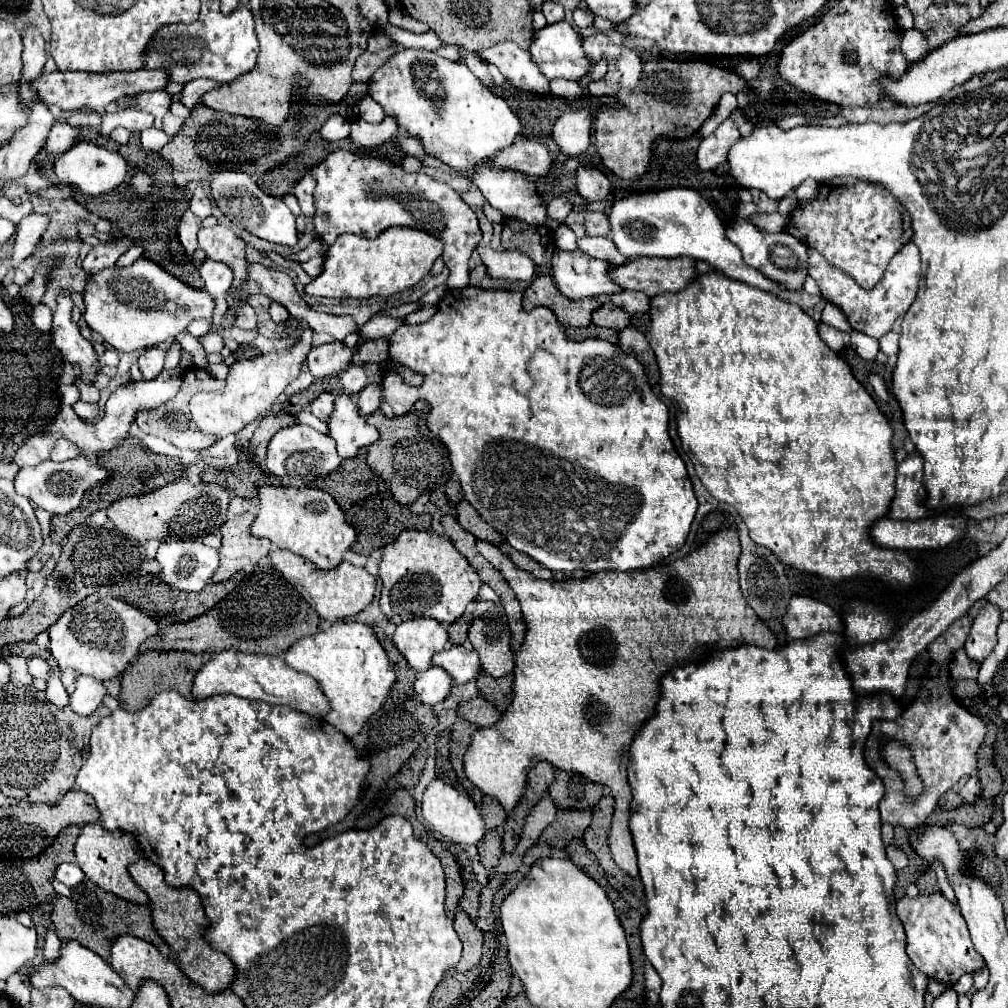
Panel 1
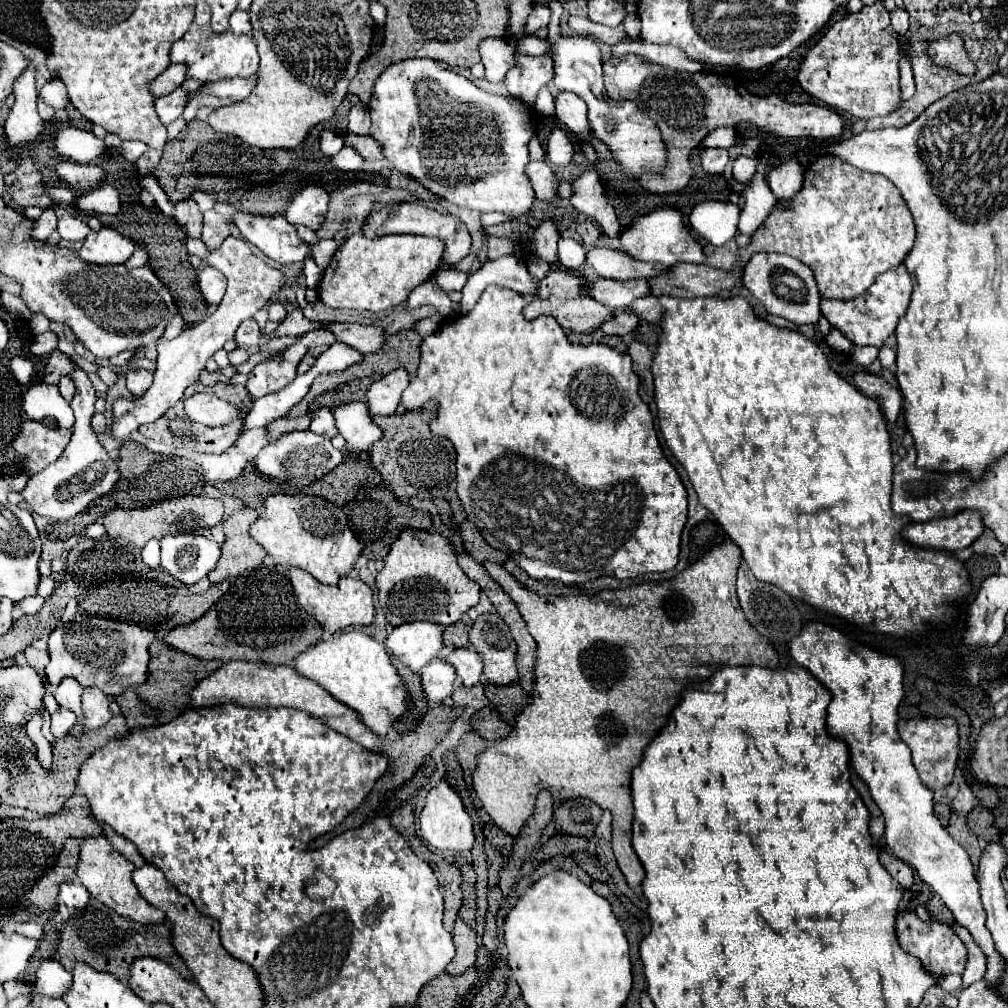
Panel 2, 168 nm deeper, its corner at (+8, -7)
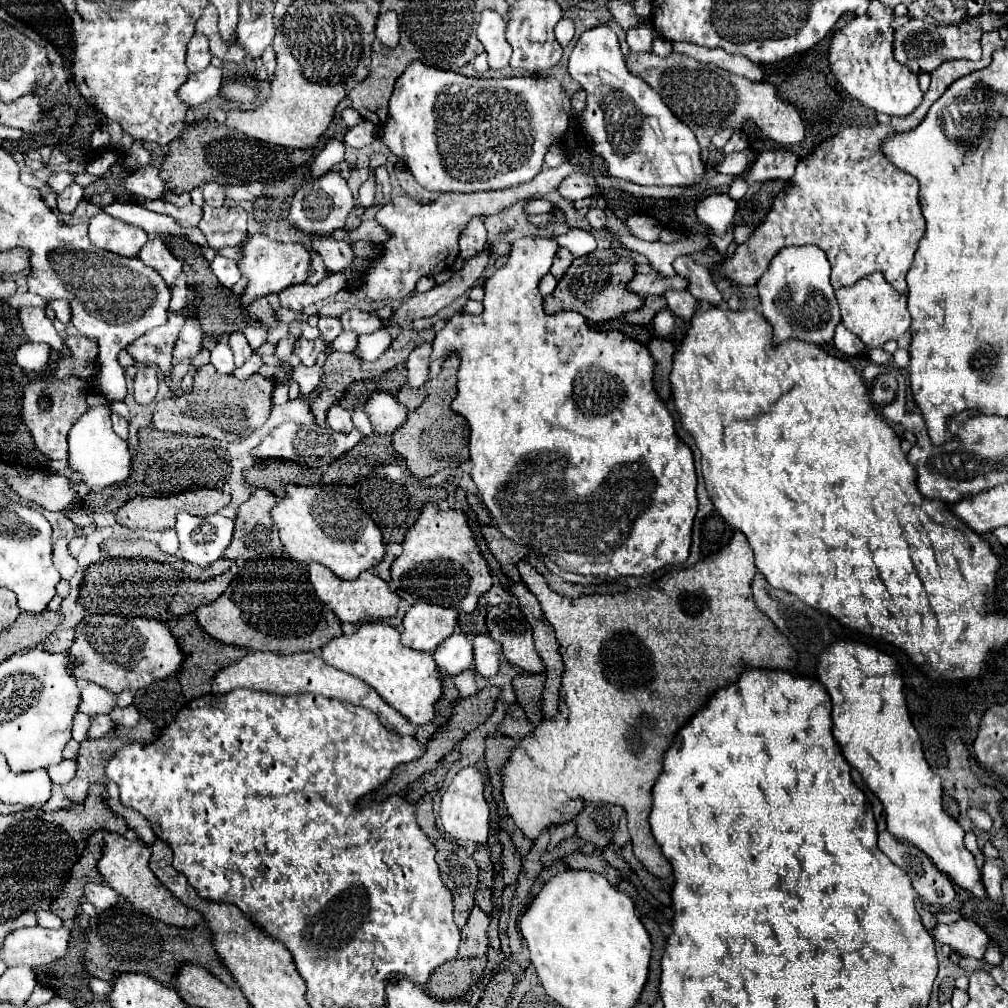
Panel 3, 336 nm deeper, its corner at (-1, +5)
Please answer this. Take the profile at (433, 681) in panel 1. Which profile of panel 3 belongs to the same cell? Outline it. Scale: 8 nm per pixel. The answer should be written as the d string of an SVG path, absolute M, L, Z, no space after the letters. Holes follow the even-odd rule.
M454 632L446 638L434 652L434 660L442 672L448 676L458 676L464 670L472 668L472 644L466 634Z

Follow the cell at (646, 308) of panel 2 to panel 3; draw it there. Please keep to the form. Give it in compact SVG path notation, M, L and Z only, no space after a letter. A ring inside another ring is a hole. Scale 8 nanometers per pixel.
M668 290L668 292L664 294L664 300L666 300L668 308L670 308L676 316L680 316L680 318L684 318L684 320L690 320L690 318L694 316L694 312L696 312L696 306L698 306L698 300L696 300L688 290L682 290L682 292L678 292L678 290Z

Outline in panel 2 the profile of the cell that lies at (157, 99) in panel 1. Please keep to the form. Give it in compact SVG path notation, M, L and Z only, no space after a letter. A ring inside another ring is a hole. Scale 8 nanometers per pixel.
M177 88L171 94L157 98L155 100L155 110L157 110L161 122L163 124L175 122L183 114L187 98L189 98L189 90L185 90L185 88Z

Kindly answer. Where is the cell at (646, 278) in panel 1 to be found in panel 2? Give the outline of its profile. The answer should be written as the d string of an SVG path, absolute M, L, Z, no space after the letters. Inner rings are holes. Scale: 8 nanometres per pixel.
M817 158L805 170L801 190L785 202L779 200L751 236L751 242L739 248L731 272L707 264L677 264L671 274L649 280L649 286L653 296L717 296L721 290L743 286L743 268L755 252L779 252L805 262L815 272L823 298L851 300L863 294L879 274L897 268L913 248L913 242L913 216L901 192L885 176L857 170L839 158Z

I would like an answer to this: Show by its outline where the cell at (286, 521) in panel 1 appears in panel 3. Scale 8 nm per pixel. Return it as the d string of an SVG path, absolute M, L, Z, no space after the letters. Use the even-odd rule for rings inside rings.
M286 490L286 496L270 510L270 514L278 526L284 550L292 560L320 562L344 580L354 580L360 572L376 566L384 556L380 528L354 498L348 498L348 490Z

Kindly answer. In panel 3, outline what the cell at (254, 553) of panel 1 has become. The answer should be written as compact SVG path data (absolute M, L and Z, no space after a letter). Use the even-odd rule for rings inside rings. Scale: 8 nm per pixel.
M256 490L244 504L240 504L236 514L236 526L230 546L224 552L224 558L228 560L252 560L266 554L284 554L282 542L278 538L278 530L270 518L270 508L276 504L276 496L268 490Z

